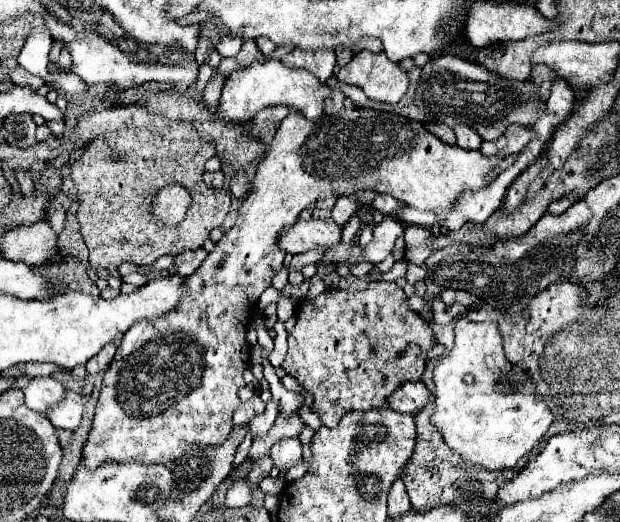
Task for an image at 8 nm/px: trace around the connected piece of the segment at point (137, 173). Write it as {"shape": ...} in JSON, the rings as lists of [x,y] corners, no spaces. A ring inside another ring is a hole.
{"shape":[[[172,123],[148,141],[130,139],[114,145],[104,139],[90,141],[82,157],[70,165],[70,177],[78,191],[76,201],[80,205],[76,217],[90,251],[90,267],[94,271],[110,269],[124,261],[152,265],[166,253],[178,255],[186,249],[202,247],[210,231],[222,225],[230,209],[230,195],[226,189],[210,189],[202,181],[204,163],[214,155],[214,143],[202,141],[190,123]],[[172,181],[190,191],[192,207],[180,225],[160,227],[150,211],[150,201],[164,183]]]}

